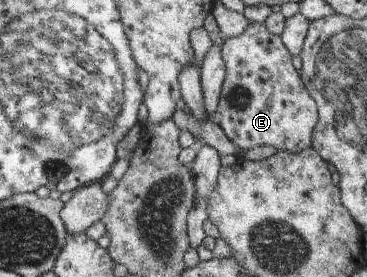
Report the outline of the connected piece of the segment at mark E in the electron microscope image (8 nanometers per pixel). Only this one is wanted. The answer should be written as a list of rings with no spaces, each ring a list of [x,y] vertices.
[[[250,23],[237,37],[226,38],[222,45],[226,73],[224,87],[215,113],[217,125],[236,147],[251,149],[259,145],[273,145],[279,151],[298,154],[311,147],[311,135],[317,125],[317,105],[307,93],[283,38],[270,31],[265,24]]]

